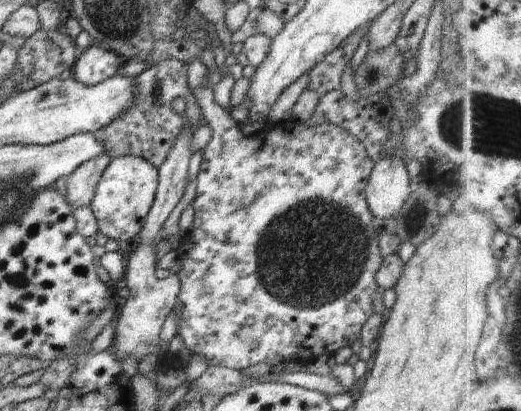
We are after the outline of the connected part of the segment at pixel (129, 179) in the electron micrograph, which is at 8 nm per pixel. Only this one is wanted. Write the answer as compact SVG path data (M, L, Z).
M129 155L111 160L89 206L96 220L97 231L108 239L130 243L146 222L156 197L158 182L157 169L144 158Z

